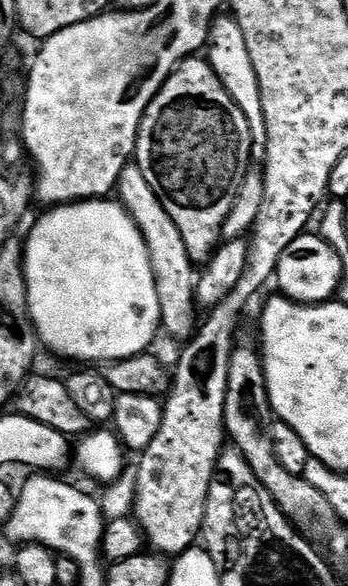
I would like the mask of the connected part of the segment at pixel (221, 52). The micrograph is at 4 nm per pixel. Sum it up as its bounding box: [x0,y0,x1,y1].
[206,16,268,160]

